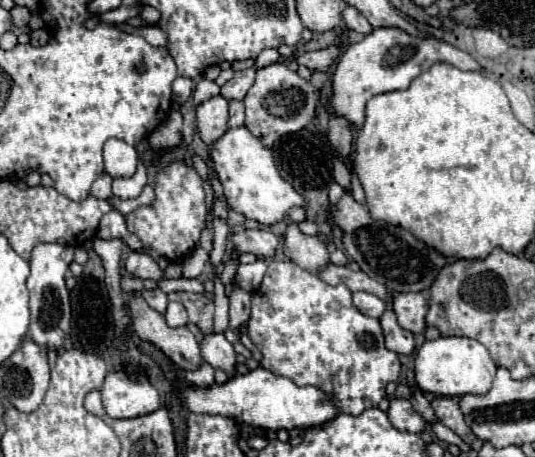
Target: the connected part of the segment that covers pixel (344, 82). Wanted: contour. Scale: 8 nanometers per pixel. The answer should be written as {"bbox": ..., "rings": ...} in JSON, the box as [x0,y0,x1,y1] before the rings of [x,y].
{"bbox":[327,29,485,129],"rings":[[[373,29],[371,35],[365,35],[359,43],[349,45],[347,51],[341,55],[341,59],[337,61],[335,67],[335,79],[331,79],[331,95],[329,95],[329,103],[327,103],[327,111],[329,115],[339,115],[343,119],[347,119],[347,123],[351,127],[361,129],[363,121],[365,121],[365,103],[381,93],[389,93],[389,91],[397,91],[397,89],[407,89],[411,79],[415,79],[417,75],[421,75],[423,71],[427,71],[431,65],[435,63],[449,63],[461,71],[481,71],[485,73],[485,69],[465,51],[441,41],[441,39],[421,39],[421,37],[413,37],[401,29]]]}

